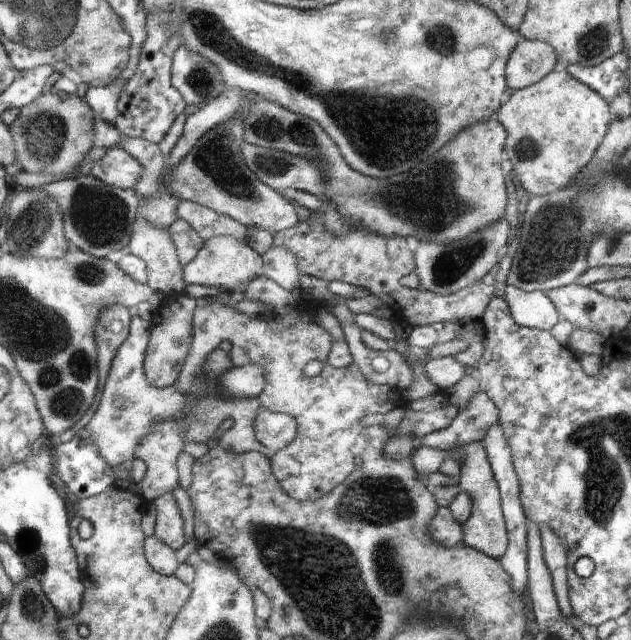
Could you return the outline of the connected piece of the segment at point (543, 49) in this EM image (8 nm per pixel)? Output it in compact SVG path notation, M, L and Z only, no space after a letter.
M521 40L521 47L509 59L509 88L521 90L540 82L555 69L555 51L551 44L539 40Z

